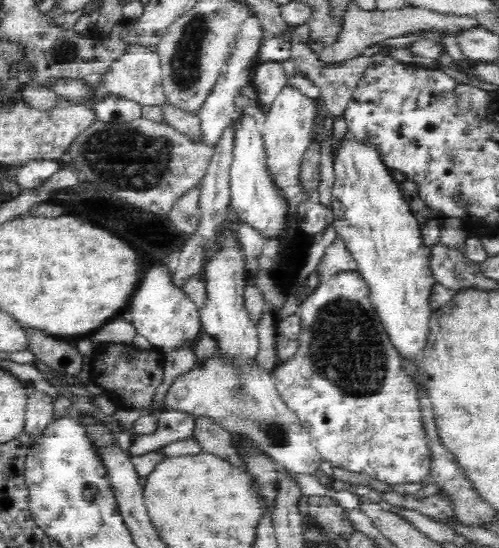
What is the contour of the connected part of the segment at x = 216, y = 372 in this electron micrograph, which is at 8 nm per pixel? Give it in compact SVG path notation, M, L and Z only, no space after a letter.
M217 348L201 358L196 355L194 367L176 375L173 382L164 399L169 410L207 417L212 425L248 441L288 471L314 474L319 468L322 459L312 445L311 435L280 396L272 371L262 369L254 356L240 358Z

